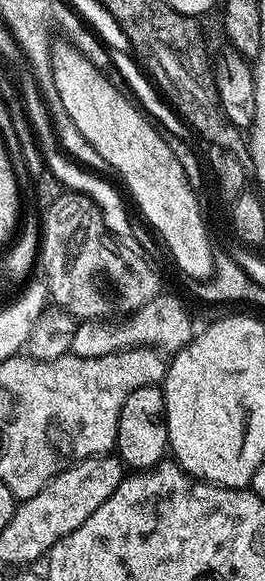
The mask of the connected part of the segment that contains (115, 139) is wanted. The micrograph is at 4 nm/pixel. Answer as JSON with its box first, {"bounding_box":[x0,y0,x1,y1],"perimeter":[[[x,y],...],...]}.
{"bounding_box":[51,48,213,281],"perimeter":[[[62,48],[52,52],[51,66],[55,87],[72,122],[101,153],[108,168],[117,172],[122,183],[133,192],[134,203],[141,208],[150,227],[165,240],[174,263],[197,281],[205,276],[212,278],[213,245],[205,241],[209,229],[199,211],[198,194],[191,191],[188,179],[182,176],[181,167],[174,160],[171,147],[165,144],[164,136],[157,137],[158,130],[149,129],[150,122],[141,121],[142,114],[133,113],[132,107],[125,105],[124,99],[117,97],[107,82],[101,81],[102,70],[96,69],[76,49]]]}

